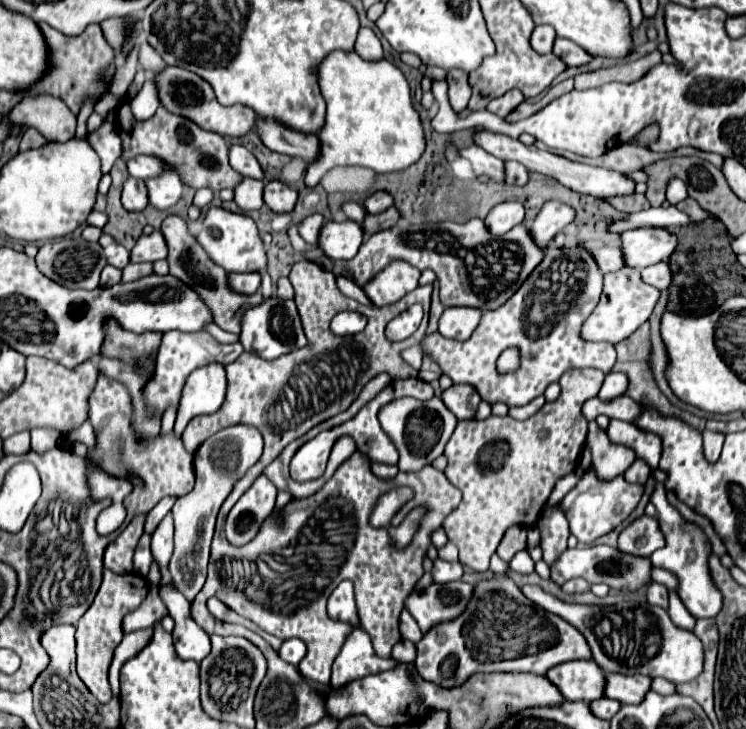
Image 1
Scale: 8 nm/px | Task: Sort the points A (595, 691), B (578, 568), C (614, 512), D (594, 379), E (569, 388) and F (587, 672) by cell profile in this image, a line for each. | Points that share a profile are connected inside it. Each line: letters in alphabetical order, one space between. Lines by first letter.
A F
B
C
D E

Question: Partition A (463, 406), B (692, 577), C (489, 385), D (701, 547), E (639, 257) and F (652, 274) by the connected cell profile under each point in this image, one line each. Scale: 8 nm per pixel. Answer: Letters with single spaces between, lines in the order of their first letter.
A
B D
C
E
F

